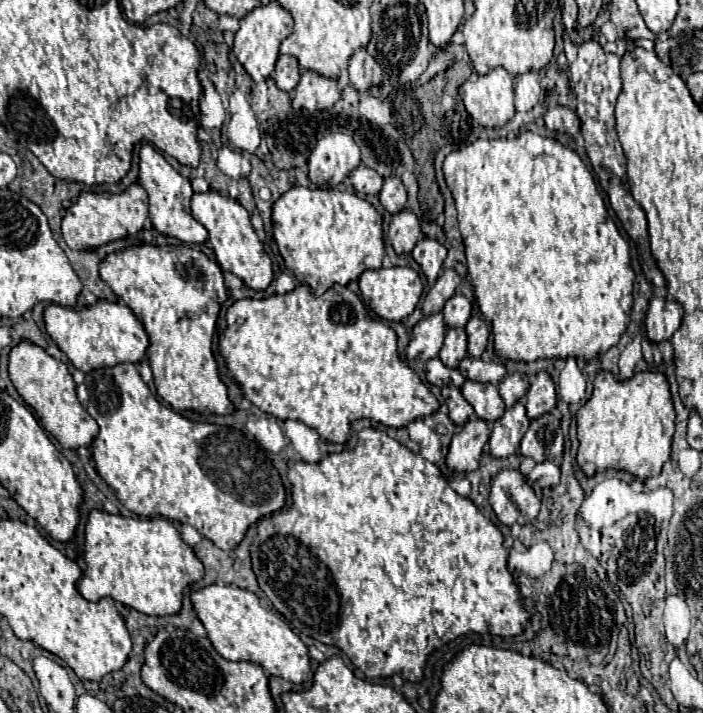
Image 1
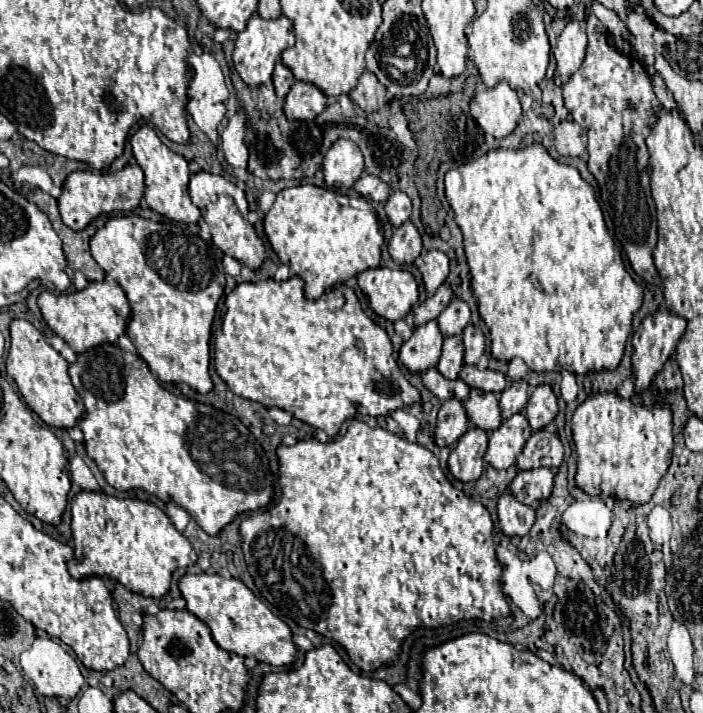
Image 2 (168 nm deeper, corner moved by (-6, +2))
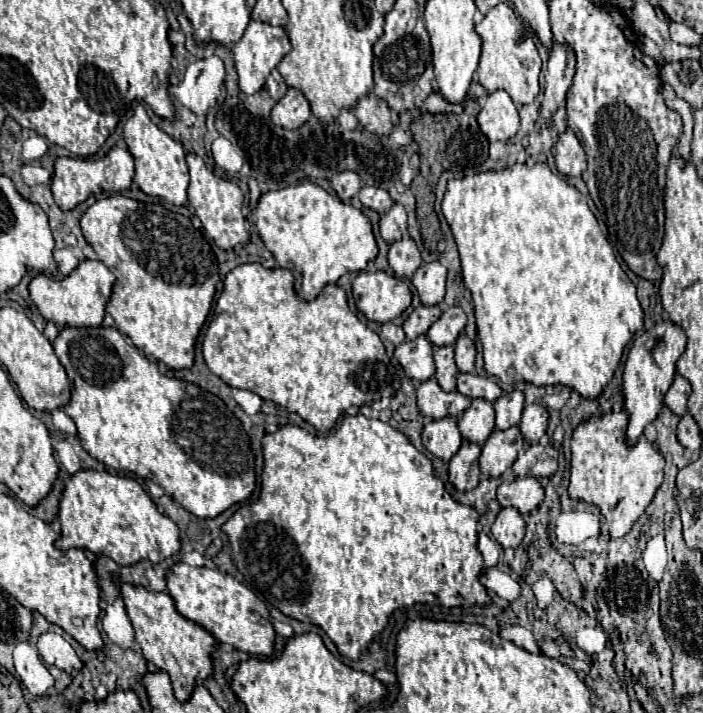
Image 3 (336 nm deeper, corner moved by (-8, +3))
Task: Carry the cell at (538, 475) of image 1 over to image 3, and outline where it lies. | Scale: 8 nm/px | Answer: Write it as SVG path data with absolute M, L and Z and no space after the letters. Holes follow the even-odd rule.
M522 477L498 487L498 503L502 507L514 505L520 513L536 509L544 501L544 487L536 477Z

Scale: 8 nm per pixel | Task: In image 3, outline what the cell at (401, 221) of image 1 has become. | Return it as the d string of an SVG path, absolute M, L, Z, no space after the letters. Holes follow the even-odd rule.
M402 237L402 239L398 239L398 243L392 243L390 251L388 251L388 263L398 277L410 279L414 275L414 271L422 265L422 257L420 257L420 251L418 251L414 239Z

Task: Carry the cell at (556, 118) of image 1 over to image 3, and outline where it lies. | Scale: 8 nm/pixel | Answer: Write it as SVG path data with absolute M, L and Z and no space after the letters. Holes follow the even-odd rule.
M566 129L554 147L554 157L556 157L556 167L562 175L582 175L586 169L586 153L574 135L574 131Z

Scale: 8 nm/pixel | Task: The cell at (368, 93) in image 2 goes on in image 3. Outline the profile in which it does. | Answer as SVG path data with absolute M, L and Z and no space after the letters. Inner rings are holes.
M374 93L360 97L354 113L358 121L372 133L388 135L392 131L392 111L390 107L386 107L386 101L378 99Z

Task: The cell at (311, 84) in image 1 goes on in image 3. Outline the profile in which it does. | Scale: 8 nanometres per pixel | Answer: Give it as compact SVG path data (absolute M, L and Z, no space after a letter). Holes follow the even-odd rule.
M290 89L272 109L272 121L284 129L298 129L310 119L310 115L310 103L298 89Z

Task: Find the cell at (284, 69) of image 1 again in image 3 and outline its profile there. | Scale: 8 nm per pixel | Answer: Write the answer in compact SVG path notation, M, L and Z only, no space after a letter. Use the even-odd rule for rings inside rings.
M274 69L274 71L270 73L266 85L268 85L268 93L270 93L270 97L272 97L274 101L280 101L280 99L286 95L286 91L288 91L288 85L286 85L286 81L284 81L284 77L280 75L278 69Z

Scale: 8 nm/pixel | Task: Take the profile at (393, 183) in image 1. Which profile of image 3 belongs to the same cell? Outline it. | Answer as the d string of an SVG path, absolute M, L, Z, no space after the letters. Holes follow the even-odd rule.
M394 203L392 209L380 217L380 233L382 233L384 241L392 243L392 241L404 237L406 227L408 227L406 219L408 219L406 209L400 203Z

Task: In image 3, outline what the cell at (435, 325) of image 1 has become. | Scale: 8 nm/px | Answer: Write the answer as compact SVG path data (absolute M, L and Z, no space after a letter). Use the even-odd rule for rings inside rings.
M420 335L418 339L404 341L396 347L394 357L402 365L408 377L416 381L426 381L434 375L434 345L428 341L426 335Z

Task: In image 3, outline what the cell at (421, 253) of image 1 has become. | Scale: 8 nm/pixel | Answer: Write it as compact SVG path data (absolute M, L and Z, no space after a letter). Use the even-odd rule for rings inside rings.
M440 261L422 263L412 277L414 287L418 289L422 305L438 305L444 299L444 283L446 283L446 267Z

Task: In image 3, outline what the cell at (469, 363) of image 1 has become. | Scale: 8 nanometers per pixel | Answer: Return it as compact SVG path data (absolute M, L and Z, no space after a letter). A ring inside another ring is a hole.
M458 373L458 391L468 395L470 399L482 397L490 403L502 395L502 389L492 379L482 375L472 375L472 373Z

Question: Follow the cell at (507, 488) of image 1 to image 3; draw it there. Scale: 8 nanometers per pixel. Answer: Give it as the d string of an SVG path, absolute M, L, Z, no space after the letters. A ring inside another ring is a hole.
M504 507L492 525L492 535L504 549L506 547L516 549L524 539L524 531L526 531L524 517L514 507Z

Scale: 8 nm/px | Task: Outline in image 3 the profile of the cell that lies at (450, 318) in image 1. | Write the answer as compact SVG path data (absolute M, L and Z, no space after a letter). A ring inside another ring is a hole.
M450 307L442 313L442 317L428 329L428 339L440 347L440 345L454 345L456 337L464 331L466 325L466 313L462 307Z

